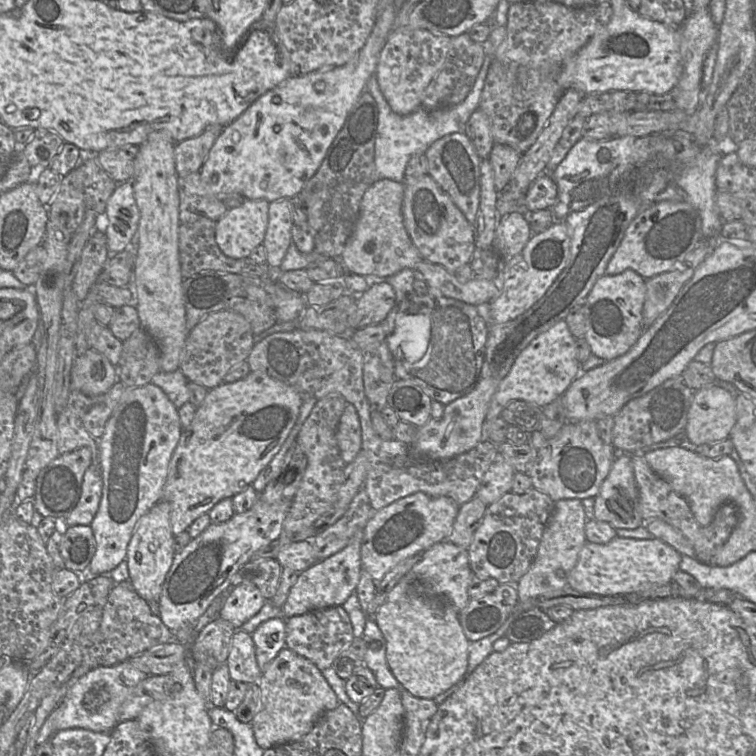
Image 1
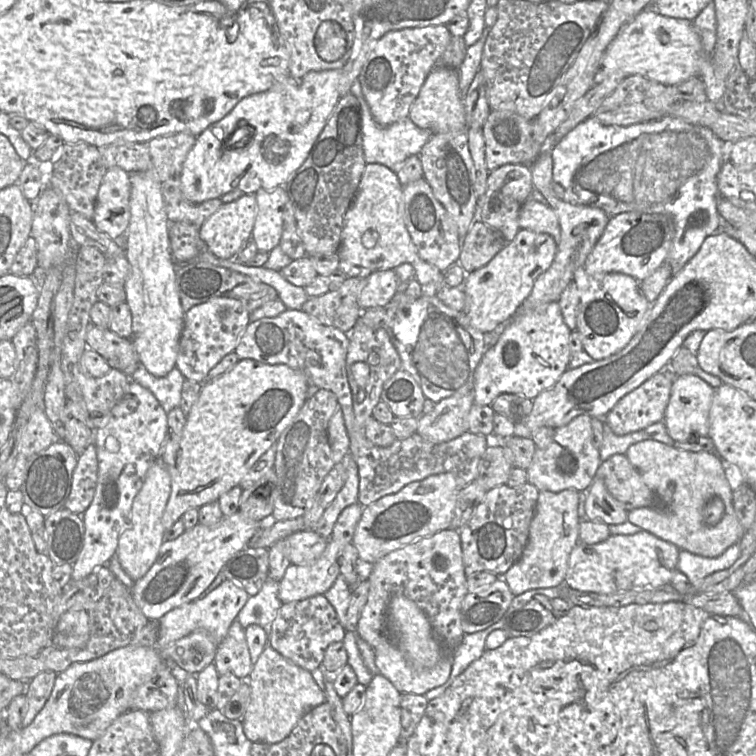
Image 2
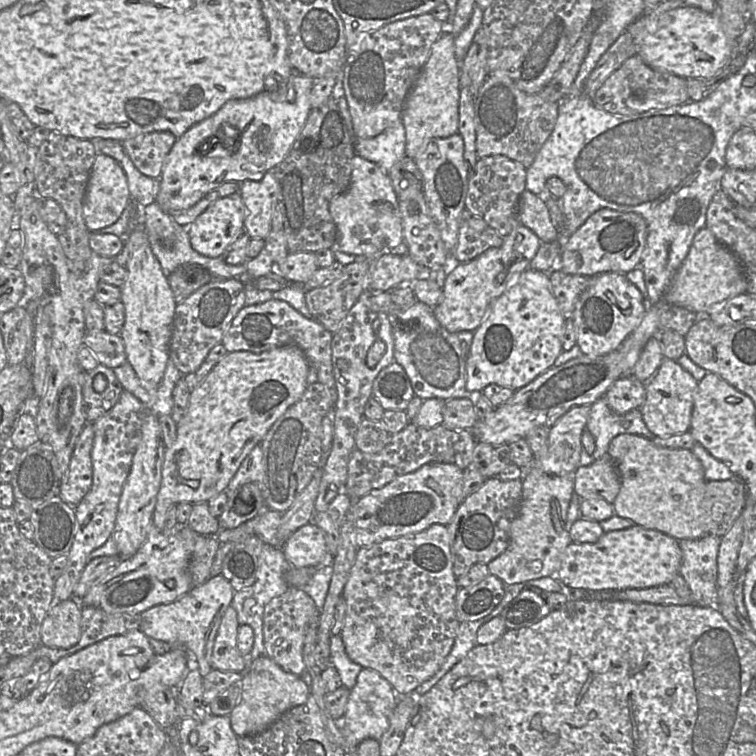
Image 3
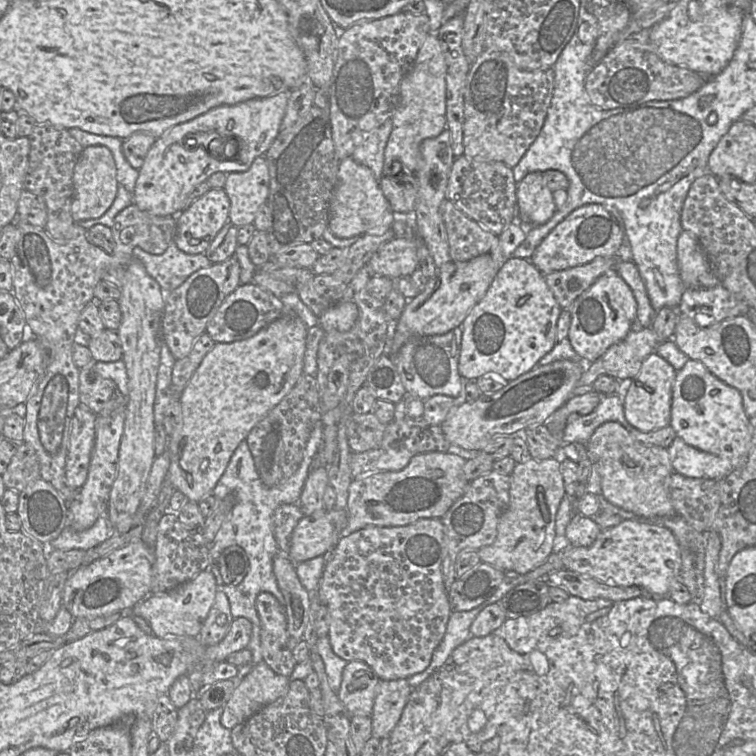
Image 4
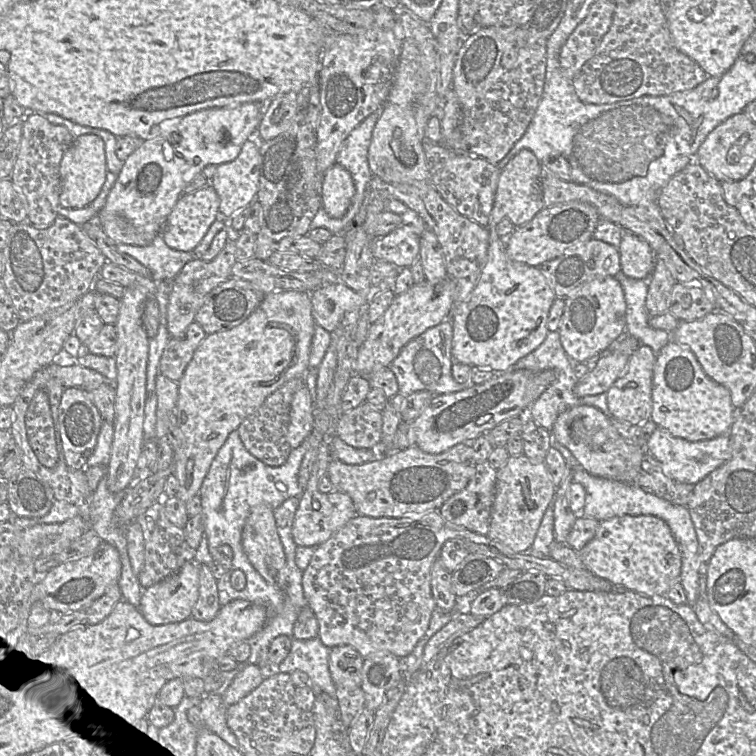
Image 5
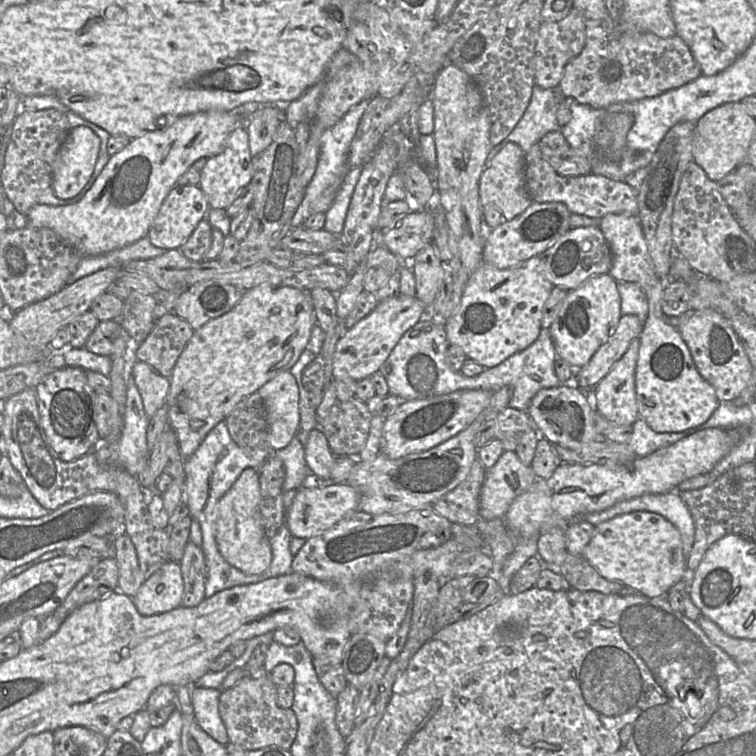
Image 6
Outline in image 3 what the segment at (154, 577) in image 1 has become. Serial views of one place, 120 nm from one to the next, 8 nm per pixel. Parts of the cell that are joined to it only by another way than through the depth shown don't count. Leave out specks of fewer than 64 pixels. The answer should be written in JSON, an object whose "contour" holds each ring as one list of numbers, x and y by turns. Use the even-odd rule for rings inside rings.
{"contour":[[148,411,141,428,141,440,136,448,131,470,120,496,112,533,118,556,121,558,132,557,147,539,162,479,164,451,165,445,158,417]]}

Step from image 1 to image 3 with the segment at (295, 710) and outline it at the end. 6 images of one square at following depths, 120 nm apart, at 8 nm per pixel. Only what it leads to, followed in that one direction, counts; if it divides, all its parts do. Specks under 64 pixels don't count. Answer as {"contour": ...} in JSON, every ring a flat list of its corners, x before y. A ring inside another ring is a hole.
{"contour":[[267,655,251,660,242,675,238,704,229,715,236,736,254,735,264,731,289,709,302,705,311,695,310,686,298,675,283,670]]}

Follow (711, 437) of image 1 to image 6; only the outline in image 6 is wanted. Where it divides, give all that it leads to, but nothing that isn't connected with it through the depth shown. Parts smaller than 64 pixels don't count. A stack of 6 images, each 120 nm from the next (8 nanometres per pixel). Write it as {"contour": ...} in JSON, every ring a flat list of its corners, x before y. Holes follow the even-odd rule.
{"contour":[[633,340,623,357,593,388,600,414,622,426,632,426,640,417,635,389,639,346,639,340]]}

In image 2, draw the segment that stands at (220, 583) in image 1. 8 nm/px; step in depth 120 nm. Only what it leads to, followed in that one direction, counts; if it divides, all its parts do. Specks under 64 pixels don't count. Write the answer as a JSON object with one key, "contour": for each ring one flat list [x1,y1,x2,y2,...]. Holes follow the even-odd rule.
{"contour":[[237,512,223,517,213,525,197,524,190,529,186,529,183,534,174,540,165,539,154,564,142,578,134,581,130,587,135,603,146,617,158,621,170,610,197,600,204,595,206,589,235,554,248,547,249,541,261,528,268,527,276,521,278,520,274,519,272,514,256,521,241,512]]}

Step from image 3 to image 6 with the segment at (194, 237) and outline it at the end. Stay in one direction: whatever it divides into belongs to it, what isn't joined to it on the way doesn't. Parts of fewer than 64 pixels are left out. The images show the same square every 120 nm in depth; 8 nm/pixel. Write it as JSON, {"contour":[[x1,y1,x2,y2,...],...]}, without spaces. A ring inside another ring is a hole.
{"contour":[[175,185,164,199,153,220,147,238,158,248,179,249,191,236,210,209,206,195,198,185]]}

